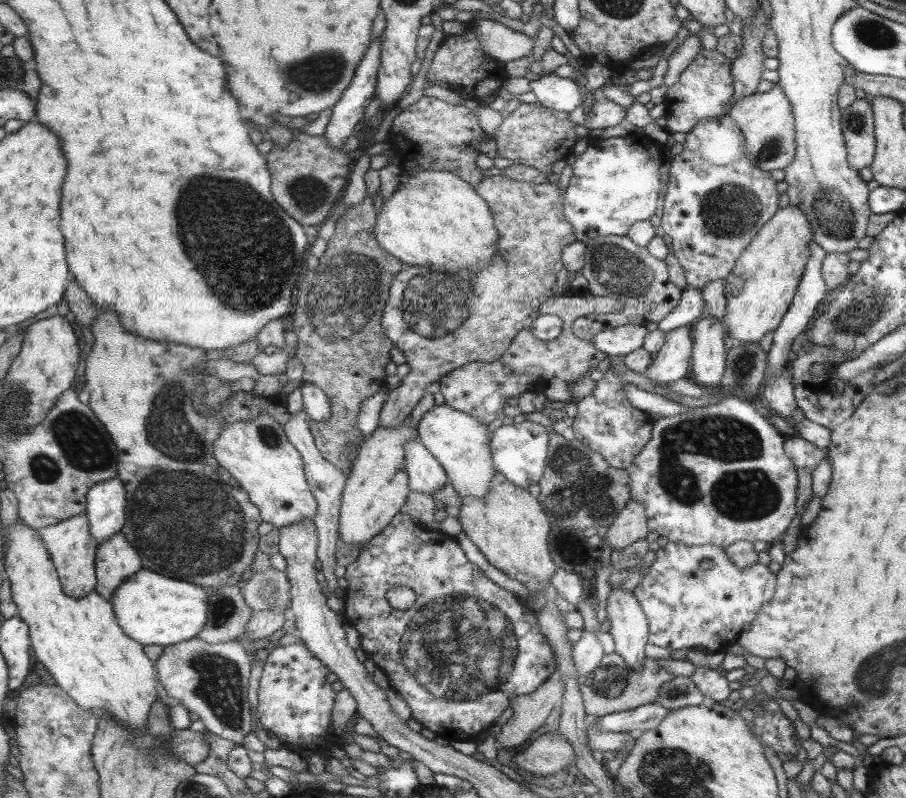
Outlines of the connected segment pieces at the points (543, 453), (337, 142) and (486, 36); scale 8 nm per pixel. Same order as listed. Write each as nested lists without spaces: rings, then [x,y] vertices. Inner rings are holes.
[[[525,420],[520,424],[501,425],[492,432],[491,437],[494,468],[507,481],[511,481],[511,484],[521,488],[527,488],[529,484],[538,484],[546,466],[549,442],[550,434],[547,428],[540,424]]]
[[[379,37],[371,42],[367,52],[355,70],[354,80],[342,92],[341,98],[331,107],[331,116],[322,134],[331,148],[341,150],[343,142],[353,132],[353,126],[361,120],[365,107],[374,97],[377,69],[379,69]]]
[[[475,17],[470,25],[482,44],[483,52],[501,63],[521,58],[533,48],[533,40],[529,36],[497,21]]]

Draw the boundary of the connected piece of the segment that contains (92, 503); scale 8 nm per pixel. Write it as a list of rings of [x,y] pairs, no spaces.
[[[119,477],[105,480],[91,488],[88,498],[87,516],[91,535],[95,540],[106,543],[119,534],[127,524],[127,487]]]

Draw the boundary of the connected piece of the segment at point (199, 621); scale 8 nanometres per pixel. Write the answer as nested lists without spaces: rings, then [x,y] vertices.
[[[143,568],[119,587],[113,602],[123,630],[144,647],[169,646],[193,639],[207,621],[207,602],[203,586],[173,580]]]

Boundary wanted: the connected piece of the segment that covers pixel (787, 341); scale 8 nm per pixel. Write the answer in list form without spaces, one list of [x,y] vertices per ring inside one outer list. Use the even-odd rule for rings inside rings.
[[[813,239],[810,243],[810,257],[806,261],[805,271],[802,273],[802,280],[798,284],[798,288],[795,291],[790,306],[786,310],[786,314],[782,316],[781,323],[773,331],[772,345],[766,352],[767,368],[764,373],[763,382],[769,381],[769,379],[775,379],[781,373],[783,366],[788,364],[789,358],[787,354],[789,354],[791,344],[806,330],[812,318],[819,311],[822,301],[826,298],[827,287],[825,287],[825,281],[820,276],[823,260],[826,258],[826,252]]]

